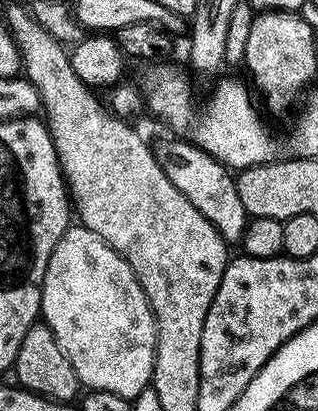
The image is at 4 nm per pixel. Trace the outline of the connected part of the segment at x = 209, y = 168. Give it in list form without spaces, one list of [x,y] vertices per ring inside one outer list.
[[[167,143],[158,150],[158,160],[164,167],[164,173],[176,189],[216,227],[226,242],[230,245],[240,244],[251,218],[239,198],[236,178],[201,146],[190,143]]]

